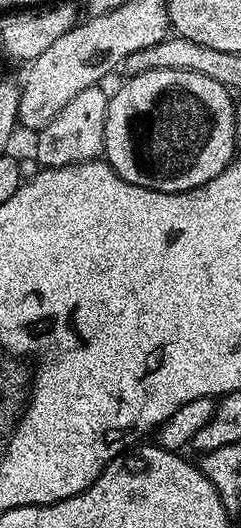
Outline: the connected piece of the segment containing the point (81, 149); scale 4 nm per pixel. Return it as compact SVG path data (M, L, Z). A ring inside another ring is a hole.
M104 87L88 88L75 94L47 126L36 133L37 160L41 168L62 168L72 164L82 164L98 159L105 150L105 127L107 126L107 106L109 96Z

